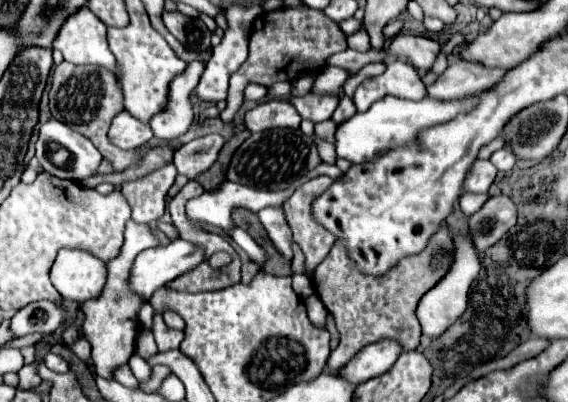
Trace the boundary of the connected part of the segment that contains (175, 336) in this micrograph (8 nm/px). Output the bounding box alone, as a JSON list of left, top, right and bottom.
[152,314,184,352]

